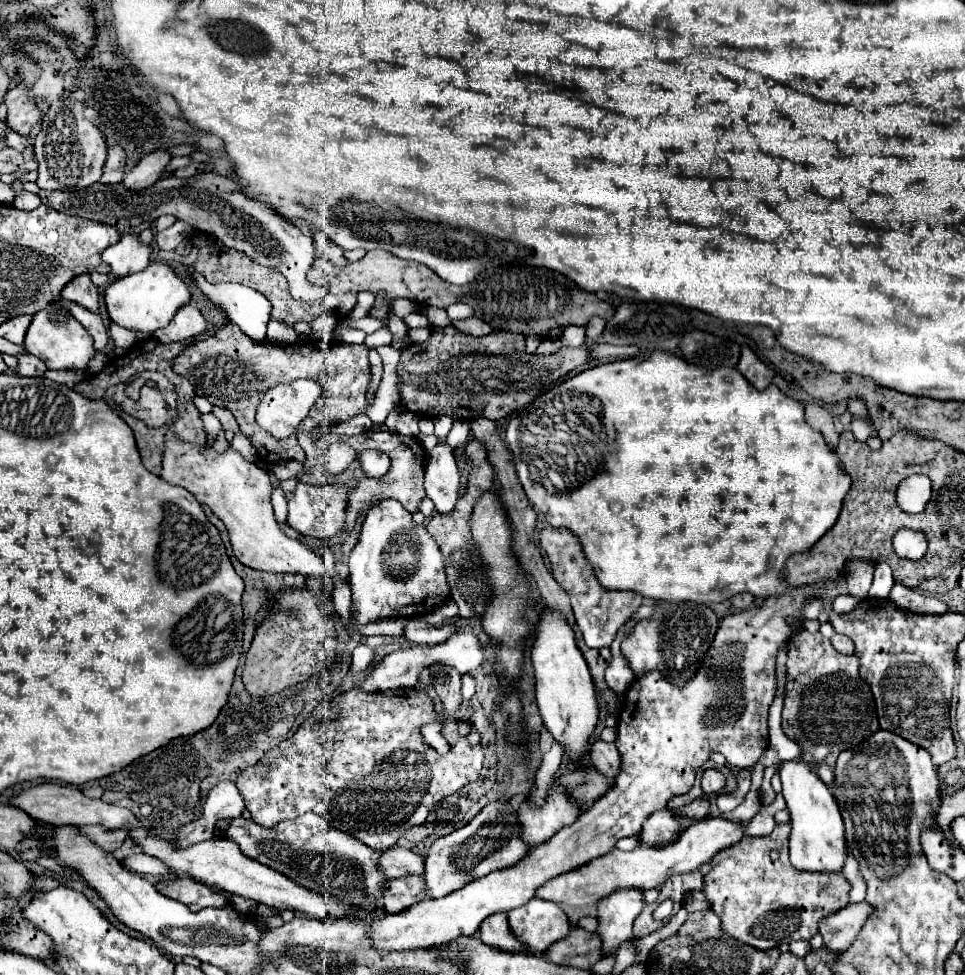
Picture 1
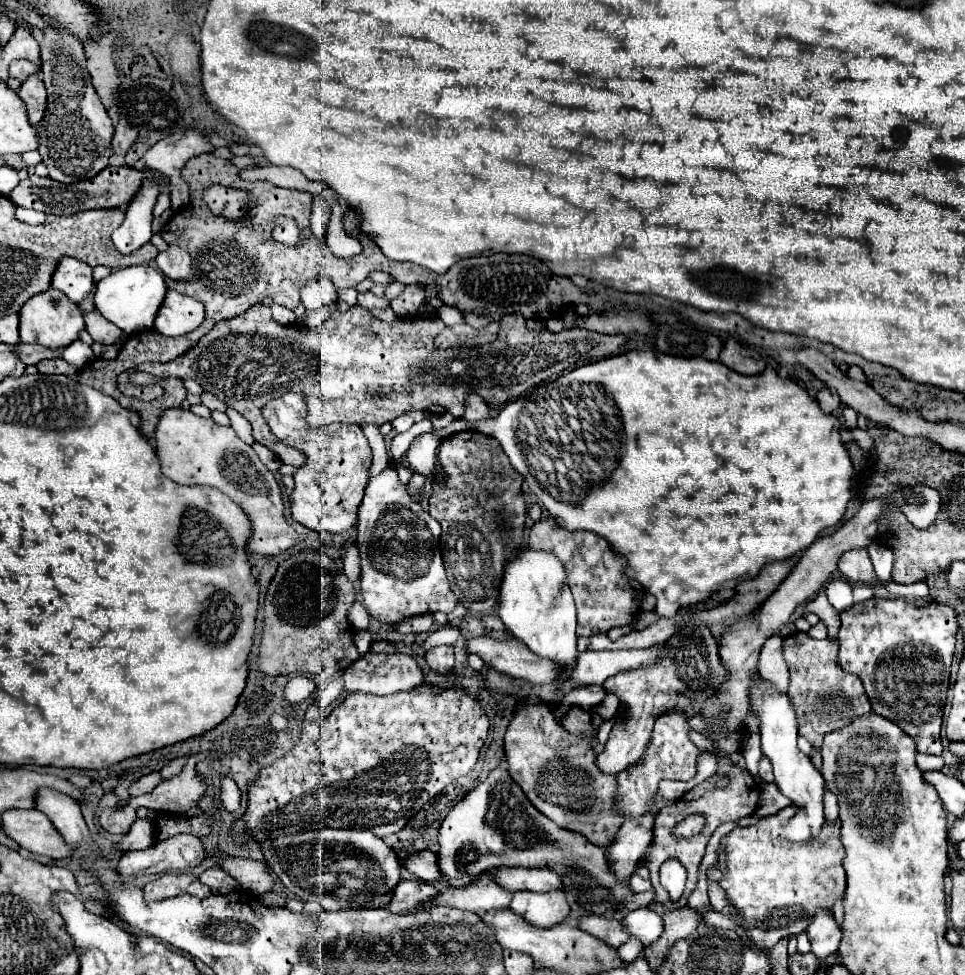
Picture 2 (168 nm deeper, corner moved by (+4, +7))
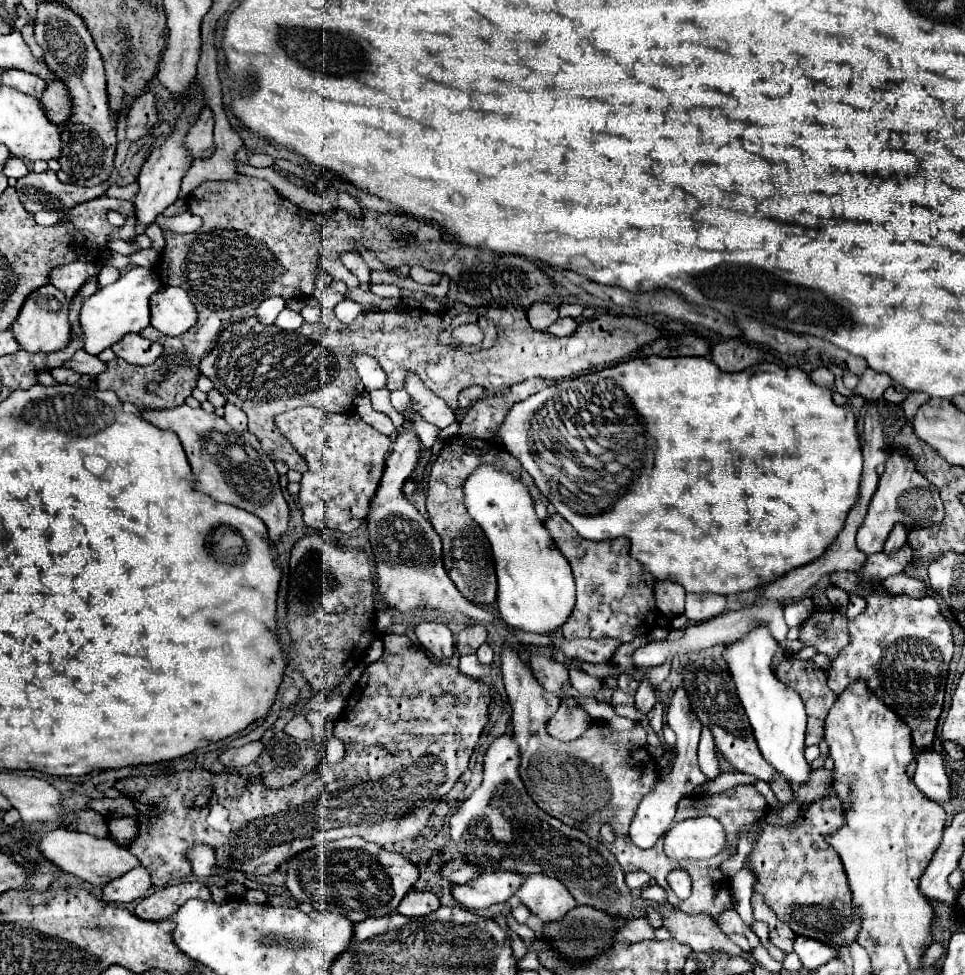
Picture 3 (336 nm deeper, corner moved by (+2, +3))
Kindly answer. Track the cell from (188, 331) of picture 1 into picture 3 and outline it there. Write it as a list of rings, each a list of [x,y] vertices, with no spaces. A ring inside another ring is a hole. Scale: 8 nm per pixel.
[[[162,287],[150,301],[150,325],[168,337],[178,337],[198,323],[196,307],[180,287]]]

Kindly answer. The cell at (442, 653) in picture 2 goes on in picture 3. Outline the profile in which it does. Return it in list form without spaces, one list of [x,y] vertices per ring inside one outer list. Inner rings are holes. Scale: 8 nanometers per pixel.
[[[420,623],[416,627],[420,645],[438,661],[450,659],[454,655],[454,635],[446,625],[440,623]]]

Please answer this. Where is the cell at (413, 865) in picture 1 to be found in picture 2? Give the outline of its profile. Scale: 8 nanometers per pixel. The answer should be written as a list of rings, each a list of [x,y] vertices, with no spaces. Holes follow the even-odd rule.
[[[420,851],[410,855],[404,861],[404,869],[412,873],[418,879],[424,879],[426,883],[436,883],[442,879],[440,867],[438,867],[438,853],[434,851]]]

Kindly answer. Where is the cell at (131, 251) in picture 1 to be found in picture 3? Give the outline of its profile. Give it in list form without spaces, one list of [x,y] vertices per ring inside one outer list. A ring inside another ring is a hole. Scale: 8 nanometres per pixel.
[[[196,83],[196,97],[198,97],[198,103],[186,103],[184,107],[184,113],[180,115],[180,121],[176,123],[176,129],[174,133],[158,147],[150,153],[150,157],[146,159],[146,163],[142,165],[142,171],[140,171],[140,177],[138,177],[138,185],[140,185],[140,191],[134,199],[134,207],[136,207],[136,219],[140,225],[144,227],[150,227],[158,215],[162,215],[162,211],[172,205],[176,199],[178,199],[178,191],[180,191],[180,181],[182,177],[186,175],[188,167],[192,165],[192,159],[186,155],[184,147],[182,147],[182,141],[184,141],[184,135],[186,131],[190,129],[190,125],[196,121],[200,109],[204,107],[204,101],[202,101],[202,95],[200,95],[200,87]]]

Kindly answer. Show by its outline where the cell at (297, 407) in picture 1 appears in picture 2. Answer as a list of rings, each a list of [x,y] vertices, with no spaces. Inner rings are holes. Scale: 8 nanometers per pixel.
[[[292,391],[284,393],[278,399],[272,399],[264,407],[264,419],[268,421],[272,433],[282,443],[306,455],[306,463],[294,475],[296,487],[292,493],[292,517],[294,521],[314,531],[344,533],[356,525],[358,505],[364,497],[364,489],[370,479],[370,445],[358,425],[334,423],[316,429],[308,425],[306,415],[308,409],[304,397]]]

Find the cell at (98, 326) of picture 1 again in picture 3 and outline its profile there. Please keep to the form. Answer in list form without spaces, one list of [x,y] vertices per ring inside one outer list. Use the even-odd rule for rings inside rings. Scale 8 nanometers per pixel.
[[[134,333],[124,335],[110,349],[116,353],[116,357],[124,359],[130,365],[152,365],[162,355],[160,343],[146,341],[144,337],[134,335]]]

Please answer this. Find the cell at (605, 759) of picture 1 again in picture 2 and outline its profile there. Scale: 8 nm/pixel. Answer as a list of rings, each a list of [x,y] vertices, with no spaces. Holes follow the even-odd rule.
[[[572,705],[568,709],[568,713],[560,719],[560,725],[568,731],[568,733],[576,733],[576,735],[582,735],[582,733],[588,733],[592,729],[590,725],[590,713],[578,705]]]

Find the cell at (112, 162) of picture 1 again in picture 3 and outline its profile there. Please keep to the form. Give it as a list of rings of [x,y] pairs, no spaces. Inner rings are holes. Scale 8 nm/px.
[[[144,93],[136,99],[136,103],[130,107],[130,113],[126,117],[126,139],[138,141],[142,135],[148,133],[148,129],[156,123],[156,105],[154,95]]]

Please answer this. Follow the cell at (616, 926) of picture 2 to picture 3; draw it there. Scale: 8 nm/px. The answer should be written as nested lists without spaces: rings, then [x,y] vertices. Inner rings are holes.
[[[638,917],[638,919],[630,919],[624,925],[620,925],[618,937],[626,939],[628,943],[638,943],[644,939],[654,939],[654,929],[648,925],[644,917]]]

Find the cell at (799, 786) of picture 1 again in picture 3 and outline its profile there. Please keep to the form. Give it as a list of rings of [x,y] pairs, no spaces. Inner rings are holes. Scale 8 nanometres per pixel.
[[[756,627],[744,639],[724,649],[726,649],[724,659],[728,663],[728,671],[734,677],[740,703],[748,715],[762,757],[790,783],[806,785],[812,773],[812,767],[804,759],[806,711],[800,695],[792,691],[786,683],[776,679],[772,673],[772,657],[778,649],[776,639],[770,635],[768,627]]]

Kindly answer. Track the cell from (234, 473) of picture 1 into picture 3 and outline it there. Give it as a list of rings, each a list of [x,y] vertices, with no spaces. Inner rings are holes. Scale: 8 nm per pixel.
[[[186,403],[164,411],[144,411],[142,417],[158,429],[178,435],[192,467],[196,489],[204,491],[216,501],[230,503],[260,517],[268,527],[270,541],[280,541],[288,529],[288,503],[280,491],[274,463],[262,451],[258,439],[252,433],[236,433],[222,417],[206,413],[202,407],[192,409]]]

